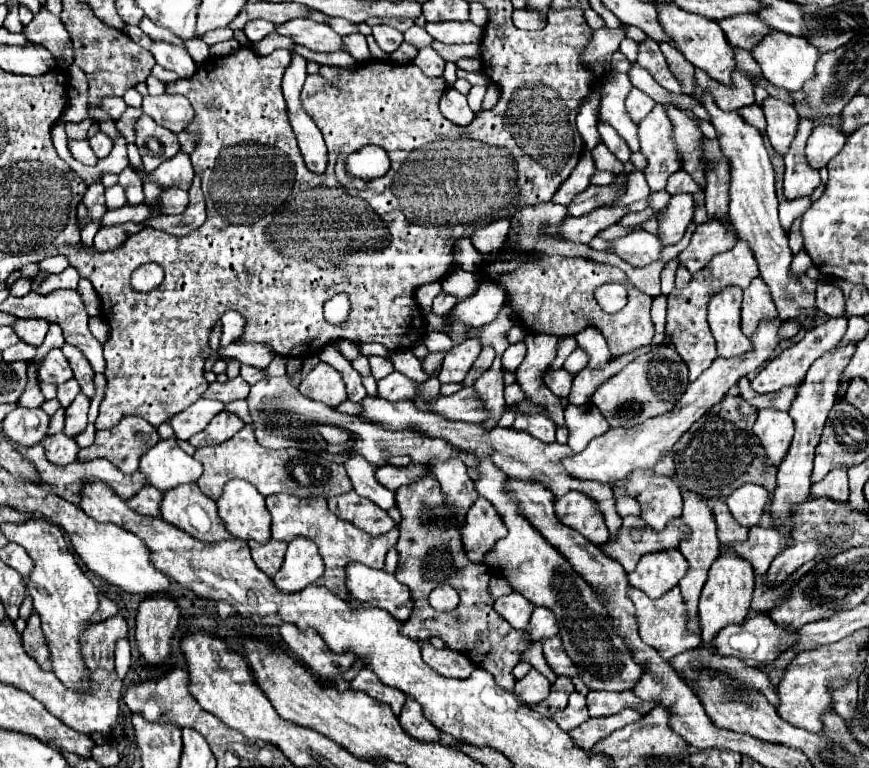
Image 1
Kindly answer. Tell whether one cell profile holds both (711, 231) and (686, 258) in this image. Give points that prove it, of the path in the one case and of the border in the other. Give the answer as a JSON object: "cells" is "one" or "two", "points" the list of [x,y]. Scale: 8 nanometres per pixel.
{"cells":"one","points":[[695,241]]}

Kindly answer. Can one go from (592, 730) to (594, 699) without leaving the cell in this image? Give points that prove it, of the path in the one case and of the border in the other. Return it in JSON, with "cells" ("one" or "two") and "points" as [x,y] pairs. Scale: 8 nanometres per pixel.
{"cells":"two","points":[[591,717],[611,716],[629,707],[638,709],[645,715]]}

